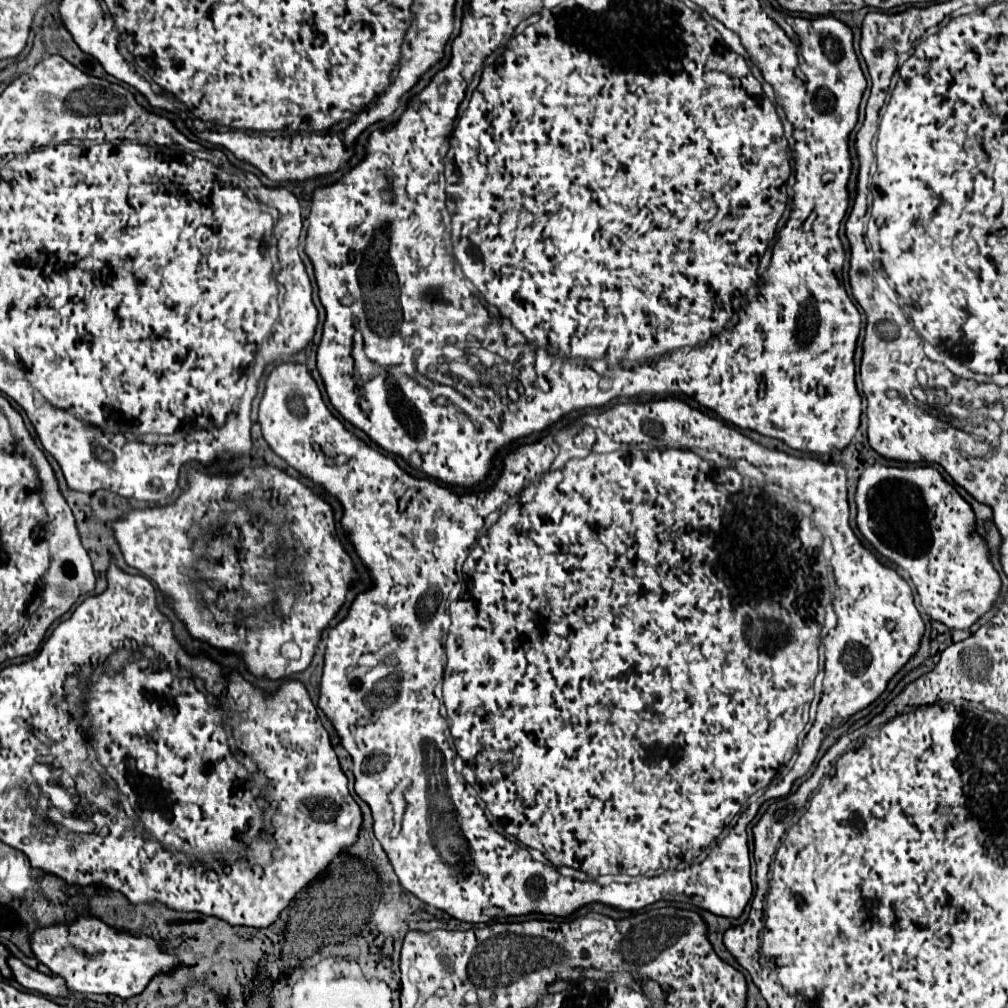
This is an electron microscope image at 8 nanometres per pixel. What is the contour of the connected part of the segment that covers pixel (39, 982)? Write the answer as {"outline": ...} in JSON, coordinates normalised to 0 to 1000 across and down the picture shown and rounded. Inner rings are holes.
{"outline":[[[15,948],[7,950],[7,956],[13,964],[13,970],[27,982],[39,984],[43,988],[68,988],[68,982],[64,980],[64,974],[59,968],[45,968],[29,958],[25,958]]]}

